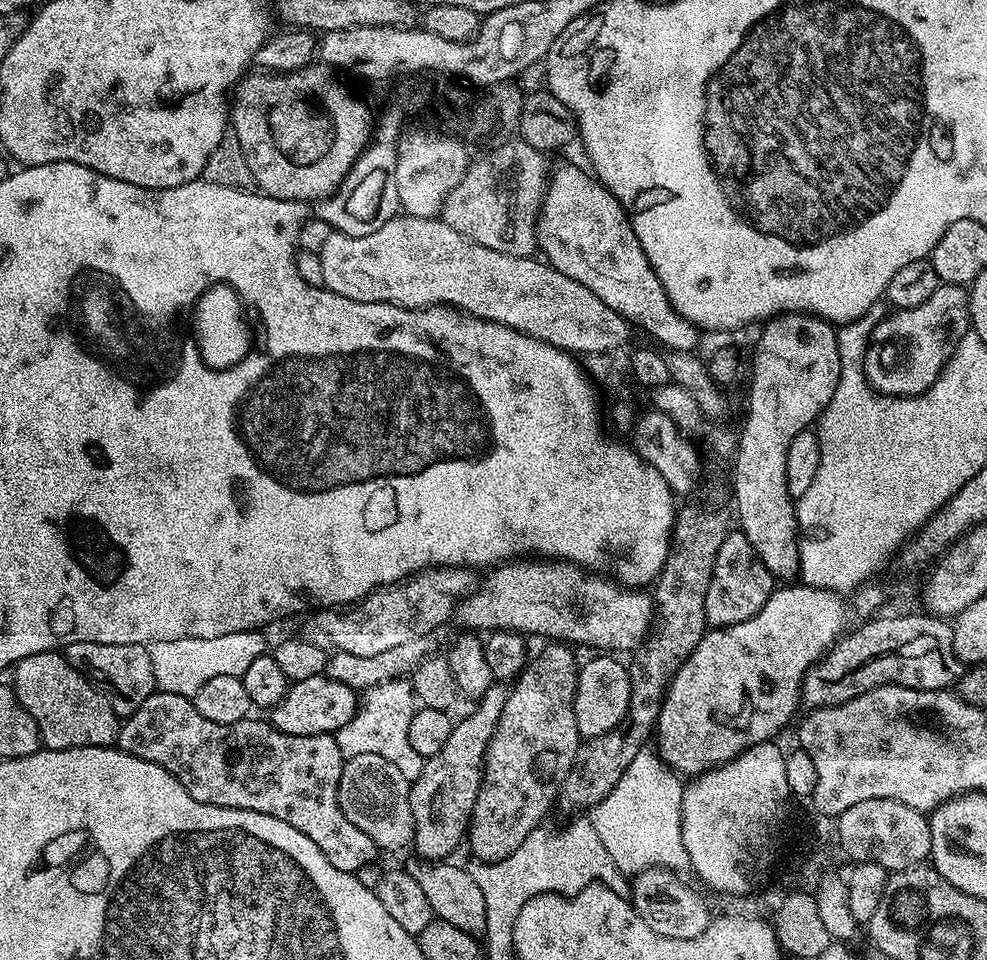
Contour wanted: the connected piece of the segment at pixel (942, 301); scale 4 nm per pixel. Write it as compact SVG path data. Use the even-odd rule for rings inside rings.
M941 284L934 294L930 294L930 298L926 298L926 302L922 302L922 306L902 308L891 314L881 319L872 332L872 339L868 341L864 355L864 376L873 390L884 396L921 396L927 388L934 386L946 362L952 357L952 349L970 331L968 288L963 284Z

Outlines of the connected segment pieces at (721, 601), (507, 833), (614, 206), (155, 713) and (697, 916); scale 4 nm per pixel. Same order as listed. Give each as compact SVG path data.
M729 531L718 550L718 558L714 558L714 574L710 578L710 590L706 590L706 618L709 625L712 628L725 628L754 618L754 614L758 614L758 610L766 606L773 591L774 577L770 574L770 570L766 570L766 562L758 558L754 546L750 546L750 538L746 538L746 534L742 531Z
M548 642L540 653L533 655L524 667L524 671L514 680L511 685L508 697L506 698L506 706L502 706L502 718L498 718L498 726L494 730L494 738L490 738L490 746L484 755L484 781L480 783L478 790L478 802L474 802L474 810L472 811L472 820L468 824L466 833L466 848L476 855L475 859L480 862L491 862L501 860L510 854L514 854L514 850L518 850L518 846L522 846L522 842L526 842L528 835L535 828L541 827L545 823L544 815L551 810L552 804L557 803L560 787L564 785L566 774L570 774L570 766L574 762L574 758L578 754L582 737L579 734L578 725L575 722L574 702L576 696L576 680L578 673L578 661L571 647L564 642Z
M560 164L557 168L555 165L551 169L540 217L536 219L536 242L539 251L545 252L546 263L558 270L558 274L566 274L566 278L574 278L574 282L586 286L590 294L602 298L633 329L641 328L646 335L653 336L661 349L695 353L701 329L674 310L618 198L610 194L605 184L585 172L576 164Z
M157 690L146 698L146 702L142 702L142 706L138 706L134 715L119 725L118 747L122 752L162 766L162 770L169 772L187 790L190 798L198 802L223 808L254 810L258 814L270 814L270 818L284 820L294 826L294 830L306 834L306 838L310 838L310 842L322 850L326 862L330 862L330 866L338 866L338 870L360 874L367 864L376 860L376 843L366 838L366 834L358 830L358 826L354 826L354 822L350 822L338 806L338 782L342 778L346 757L338 750L335 735L282 734L267 719L249 718L229 724L210 722L210 718L202 718L202 714L198 714L195 703L189 697Z
M647 868L645 872L635 873L630 884L632 907L642 922L646 922L654 934L662 934L662 938L698 938L714 918L713 913L708 913L707 902L680 879L684 878L667 868Z

